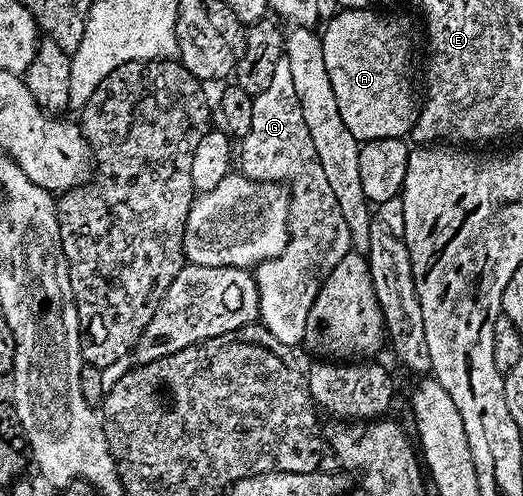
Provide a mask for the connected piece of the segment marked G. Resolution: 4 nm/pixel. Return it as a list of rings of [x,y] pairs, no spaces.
[[[282,59],[275,62],[275,71],[271,71],[271,79],[267,83],[267,87],[263,87],[263,91],[253,97],[253,106],[251,107],[251,125],[244,137],[240,138],[239,145],[241,145],[241,165],[239,165],[240,172],[245,176],[250,177],[252,181],[275,181],[285,186],[289,191],[289,238],[285,245],[279,251],[277,257],[272,257],[266,261],[260,261],[252,270],[253,282],[257,284],[257,316],[260,324],[265,324],[265,329],[278,341],[281,345],[297,345],[307,333],[308,314],[310,307],[313,305],[313,300],[317,298],[317,293],[321,289],[321,285],[325,282],[331,270],[336,267],[339,262],[349,252],[351,252],[351,234],[349,225],[345,221],[345,217],[341,214],[341,210],[337,208],[337,200],[333,192],[327,187],[327,177],[323,175],[323,169],[319,163],[319,157],[315,155],[315,145],[311,143],[311,135],[307,131],[307,127],[303,123],[303,111],[299,107],[299,95],[295,95],[295,89],[292,83],[291,67],[288,61]]]

